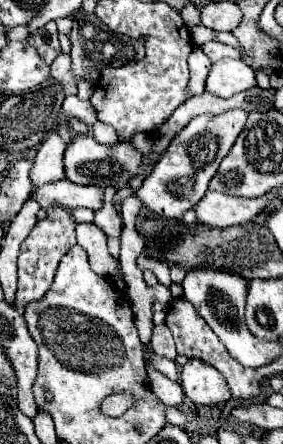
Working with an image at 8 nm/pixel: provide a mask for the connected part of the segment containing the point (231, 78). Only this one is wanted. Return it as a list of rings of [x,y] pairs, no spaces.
[[[222,58],[214,62],[206,80],[206,92],[218,98],[230,98],[252,86],[256,86],[254,70],[242,60],[234,58]]]

